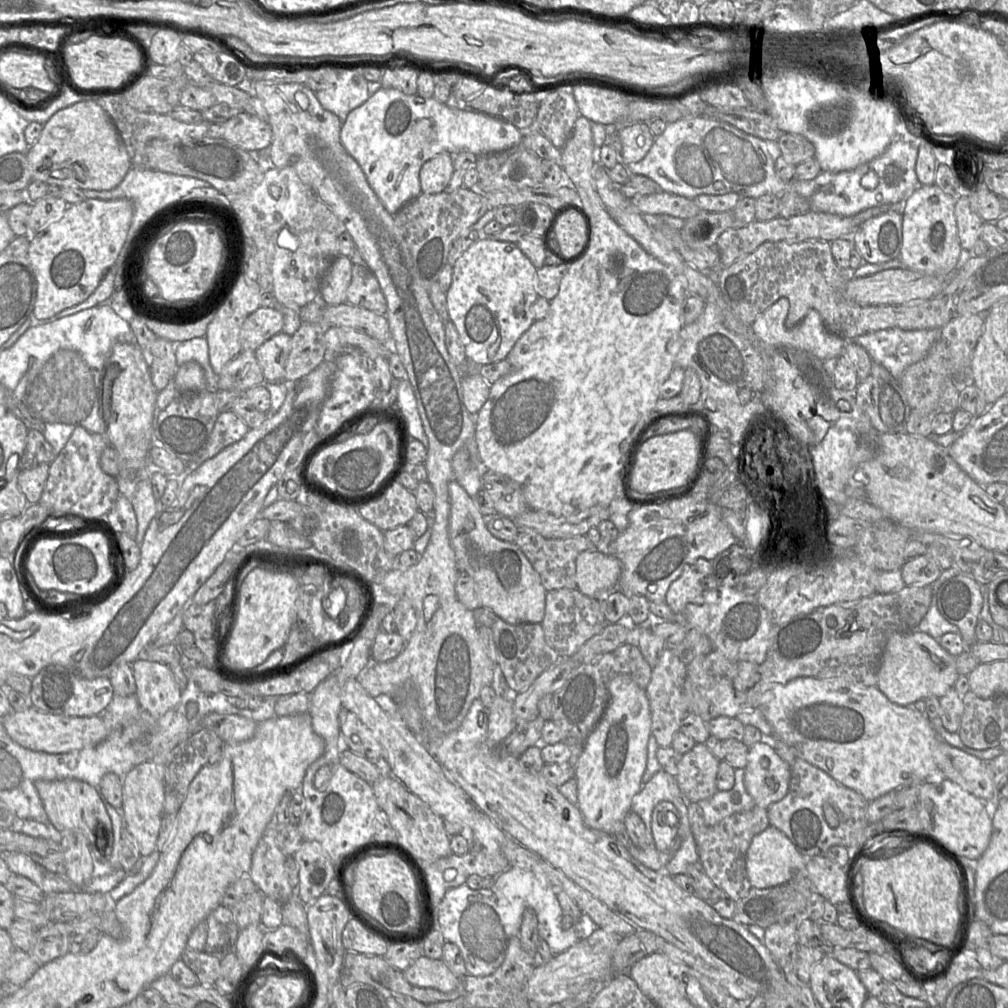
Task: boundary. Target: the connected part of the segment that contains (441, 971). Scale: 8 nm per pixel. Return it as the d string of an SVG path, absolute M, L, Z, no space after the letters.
M421 955L403 971L405 979L412 985L435 988L441 992L454 990L459 979L442 959L431 959Z

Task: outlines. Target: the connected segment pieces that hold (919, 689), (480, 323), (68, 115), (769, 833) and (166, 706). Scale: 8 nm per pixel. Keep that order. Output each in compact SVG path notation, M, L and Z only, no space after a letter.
M919 630L891 635L883 649L876 687L893 703L913 704L930 697L941 698L954 687L959 676L956 657L950 655L936 639Z
M482 235L453 265L451 286L446 292L449 320L458 332L467 360L475 366L505 359L516 341L534 322L533 304L538 298L535 290L536 271L516 243L493 240Z
M93 100L78 102L56 112L43 125L37 142L28 147L26 157L31 180L82 190L111 190L132 168L131 158L114 123Z
M768 826L755 835L746 854L746 873L751 887L765 889L787 883L795 876L805 876L806 858L776 827Z
M137 658L131 666L139 706L155 721L179 704L182 691L168 664Z

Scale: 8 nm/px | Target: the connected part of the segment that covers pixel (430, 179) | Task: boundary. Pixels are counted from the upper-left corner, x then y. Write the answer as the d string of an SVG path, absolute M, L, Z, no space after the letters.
M442 152L426 161L419 171L421 192L436 194L444 191L453 174L453 157Z

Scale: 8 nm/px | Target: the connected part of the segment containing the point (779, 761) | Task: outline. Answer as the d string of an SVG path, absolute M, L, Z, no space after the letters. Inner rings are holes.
M760 741L749 747L744 787L757 806L767 809L771 804L784 798L789 789L790 777L790 765L776 753L771 741ZM763 759L769 760L766 768L761 765Z

